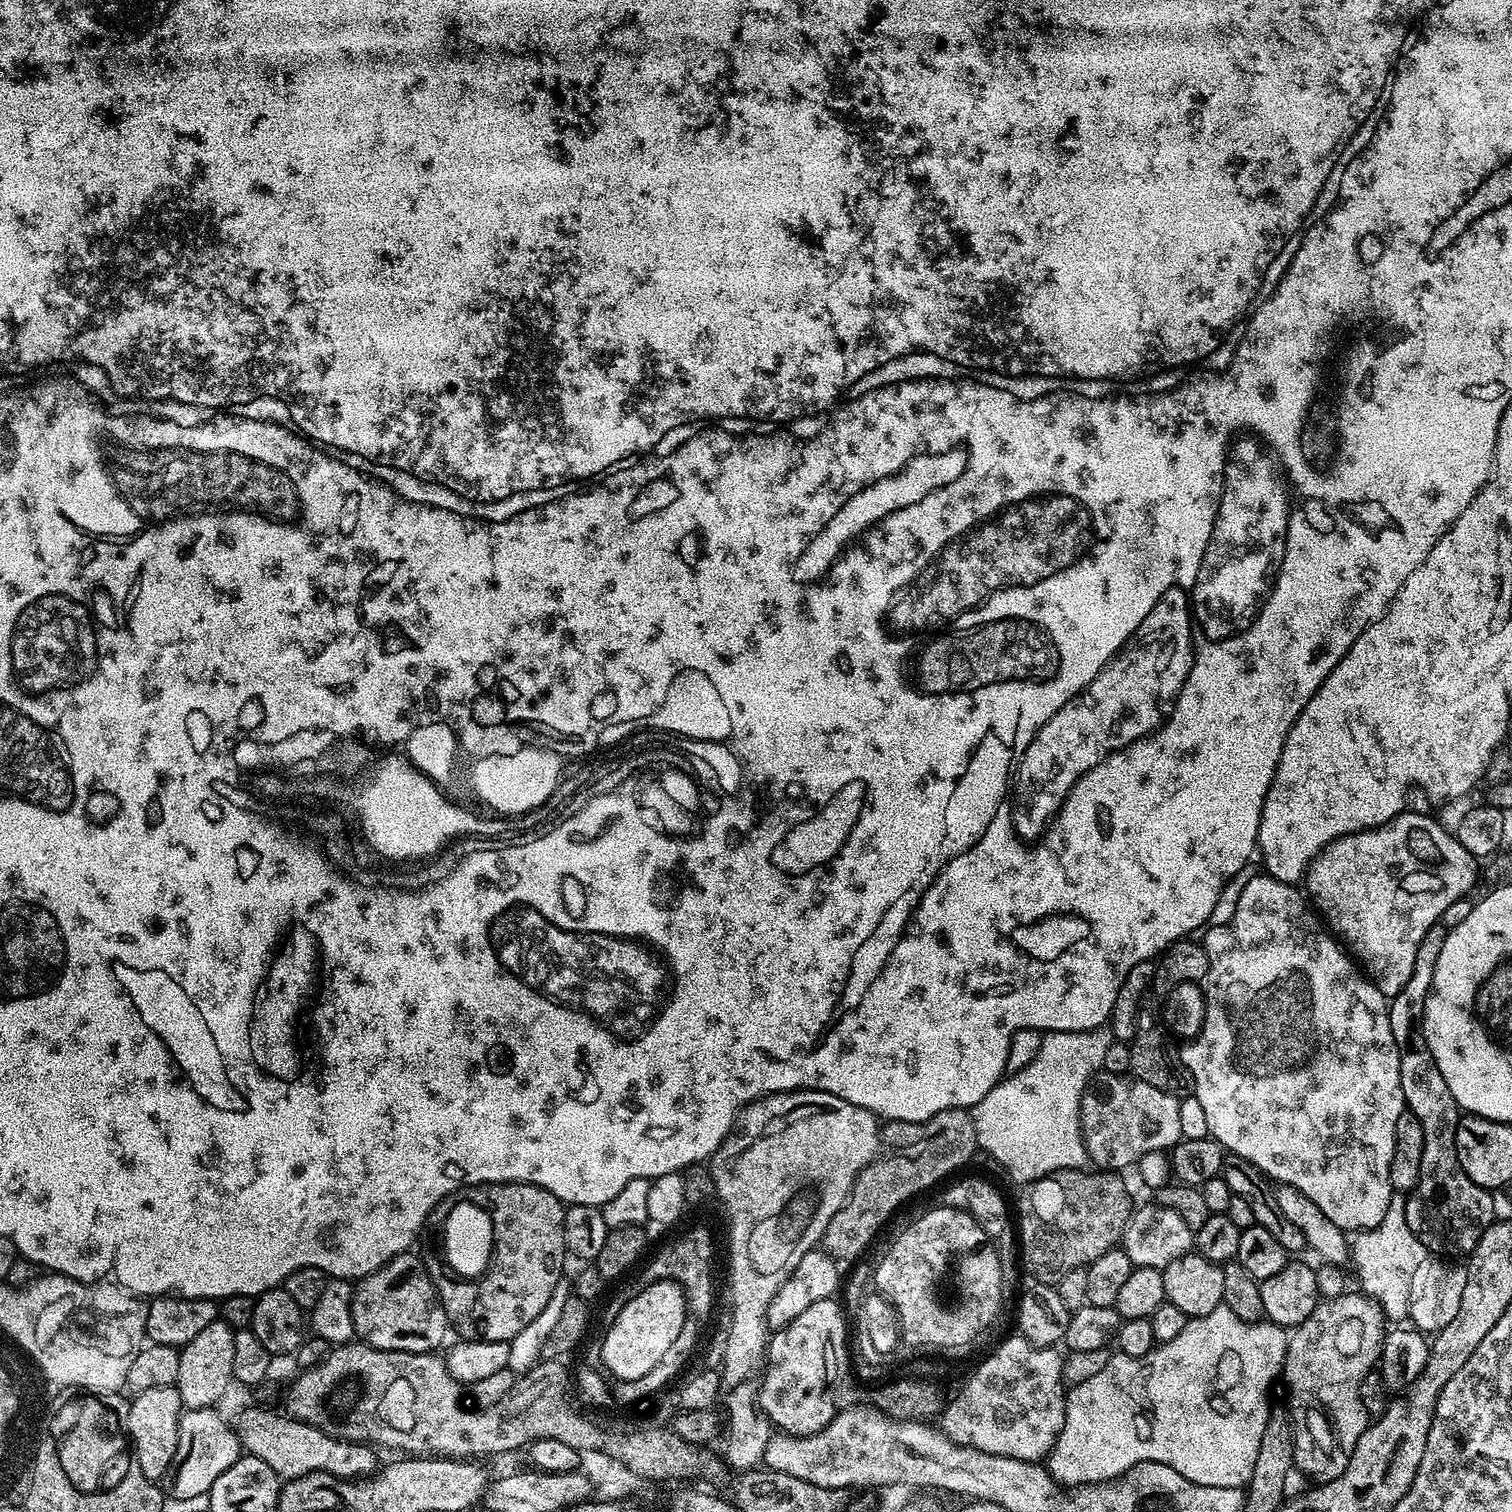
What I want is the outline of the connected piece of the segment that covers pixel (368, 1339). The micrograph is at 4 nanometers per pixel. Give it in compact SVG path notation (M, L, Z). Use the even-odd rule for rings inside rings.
M409 1250L395 1256L386 1266L382 1266L377 1272L363 1277L355 1285L352 1294L352 1317L354 1318L354 1330L356 1336L363 1343L378 1350L387 1352L430 1352L435 1353L436 1348L450 1333L448 1315L440 1301L440 1295L436 1293L436 1287L430 1274L424 1269L423 1259L415 1256L415 1251Z

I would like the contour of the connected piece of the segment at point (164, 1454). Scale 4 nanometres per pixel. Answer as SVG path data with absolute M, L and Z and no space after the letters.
M154 1386L150 1390L142 1390L131 1397L132 1405L126 1408L126 1431L130 1437L130 1445L135 1458L142 1466L147 1480L160 1482L169 1475L172 1459L178 1446L178 1426L180 1414L185 1407L179 1390L174 1386Z

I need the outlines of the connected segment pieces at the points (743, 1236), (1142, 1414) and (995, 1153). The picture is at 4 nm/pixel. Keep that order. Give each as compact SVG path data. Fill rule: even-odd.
M774 1092L752 1101L737 1116L732 1131L710 1157L716 1196L724 1203L728 1215L728 1296L732 1299L732 1321L724 1340L724 1368L719 1373L729 1389L749 1383L752 1375L761 1371L770 1339L770 1298L778 1294L782 1282L802 1262L802 1254L813 1251L823 1241L830 1218L848 1202L861 1170L876 1158L881 1127L881 1121L869 1108L854 1106L829 1092Z
M1218 1307L1214 1310L1210 1310L1210 1314L1202 1314L1201 1316L1194 1316L1189 1318L1186 1322L1186 1326L1182 1328L1180 1333L1170 1338L1170 1342L1165 1344L1157 1343L1156 1347L1151 1348L1146 1354L1141 1356L1127 1356L1117 1351L1115 1354L1109 1355L1106 1366L1102 1368L1099 1374L1094 1374L1094 1378L1086 1378L1086 1382L1081 1384L1071 1385L1067 1389L1066 1399L1064 1401L1064 1425L1062 1430L1058 1434L1058 1438L1052 1446L1052 1451L1048 1453L1046 1457L1046 1467L1049 1472L1052 1473L1053 1480L1061 1486L1079 1486L1081 1484L1102 1484L1110 1480L1117 1479L1129 1472L1132 1467L1138 1462L1162 1462L1166 1466L1170 1466L1174 1470L1178 1470L1178 1474L1182 1474L1182 1478L1186 1478L1190 1482L1194 1482L1198 1486L1226 1486L1227 1488L1244 1488L1248 1481L1252 1479L1254 1474L1254 1458L1258 1458L1258 1446L1262 1442L1262 1430L1266 1430L1266 1422L1268 1421L1268 1413L1270 1411L1270 1403L1268 1404L1268 1391L1272 1388L1272 1383L1277 1383L1278 1377L1284 1371L1284 1359L1286 1358L1286 1350L1288 1349L1288 1337L1289 1333L1283 1328L1279 1328L1277 1324L1269 1322L1267 1319L1259 1320L1251 1324L1245 1320L1240 1320L1238 1314L1234 1314L1234 1310L1230 1310L1226 1307Z
M1104 1026L1085 1032L1050 1032L1041 1040L1044 1041L1037 1046L1032 1061L1013 1076L1005 1075L990 1094L981 1096L972 1112L977 1145L983 1151L985 1148L1019 1182L1037 1180L1052 1172L1080 1170L1089 1163L1084 1136L1080 1133L1080 1095L1103 1069L1106 1050L1114 1043L1111 1031Z

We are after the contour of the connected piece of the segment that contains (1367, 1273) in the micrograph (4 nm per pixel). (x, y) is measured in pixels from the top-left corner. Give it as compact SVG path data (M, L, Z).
M1393 1195L1386 1210L1386 1218L1382 1218L1376 1228L1355 1233L1350 1240L1350 1262L1356 1266L1356 1274L1360 1278L1359 1291L1376 1301L1388 1318L1403 1317L1408 1312L1413 1275L1422 1260L1430 1256L1428 1249L1422 1246L1422 1242L1418 1242L1406 1222L1404 1202L1403 1195Z

